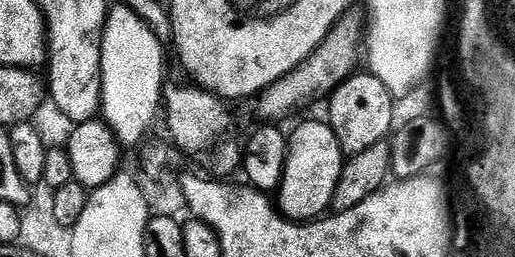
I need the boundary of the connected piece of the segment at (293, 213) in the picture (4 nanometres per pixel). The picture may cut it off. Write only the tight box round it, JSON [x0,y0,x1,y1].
[275,119,347,222]

